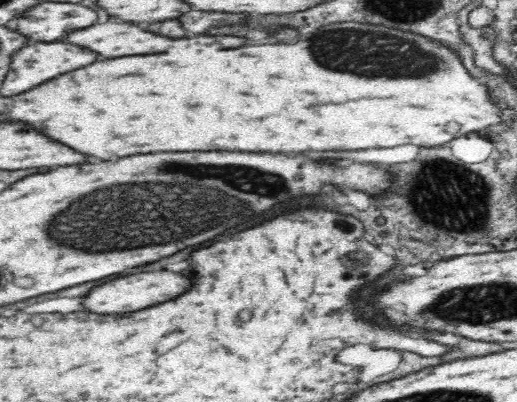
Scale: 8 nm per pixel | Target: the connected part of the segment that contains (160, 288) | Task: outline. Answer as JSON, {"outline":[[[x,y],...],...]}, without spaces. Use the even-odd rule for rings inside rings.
{"outline":[[[141,272],[141,274],[131,274],[125,278],[115,278],[107,284],[95,286],[87,292],[87,296],[83,298],[83,310],[87,312],[95,312],[95,314],[125,314],[125,312],[135,312],[135,310],[143,310],[149,306],[155,306],[163,300],[175,298],[183,292],[183,288],[187,288],[187,280],[181,274],[175,272]]]}

